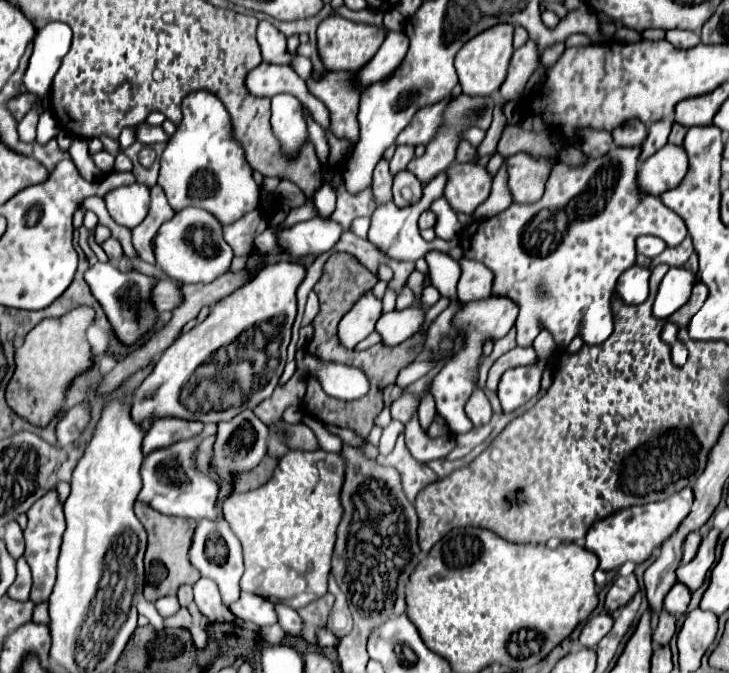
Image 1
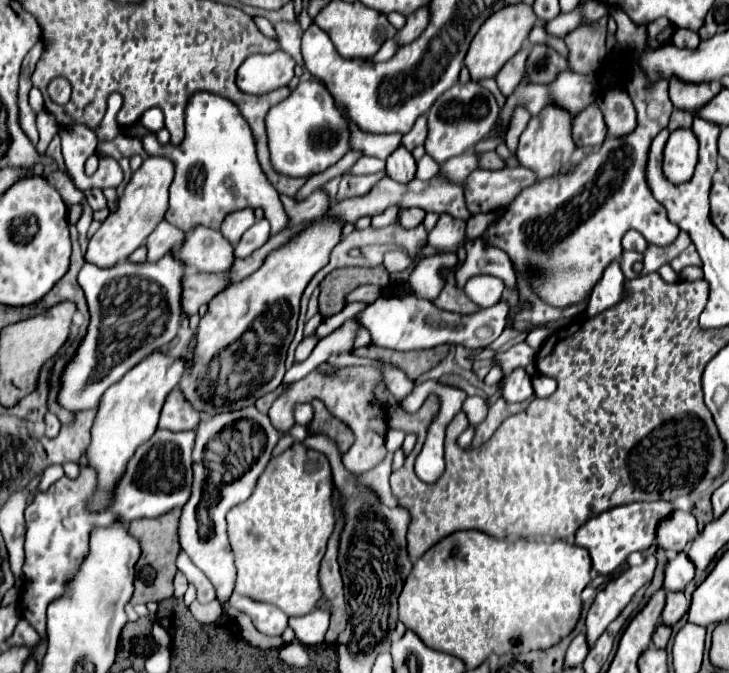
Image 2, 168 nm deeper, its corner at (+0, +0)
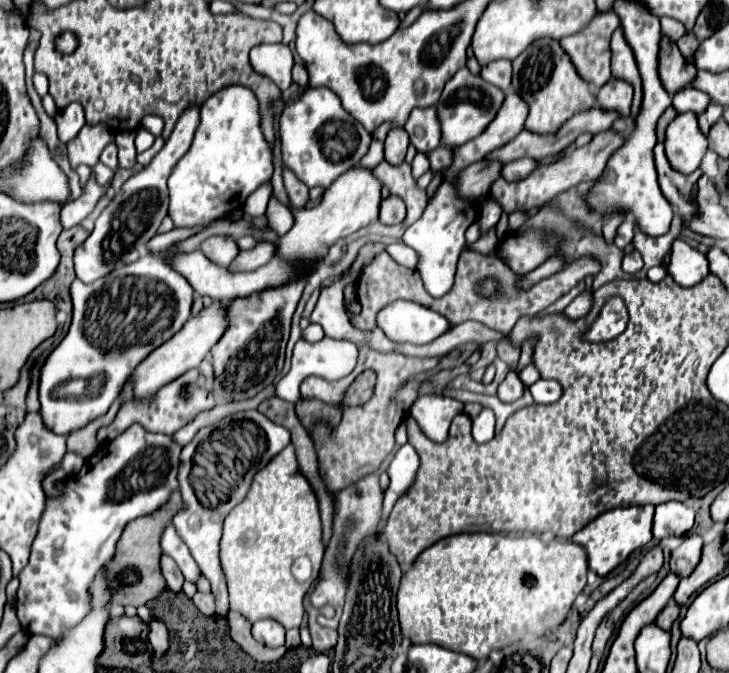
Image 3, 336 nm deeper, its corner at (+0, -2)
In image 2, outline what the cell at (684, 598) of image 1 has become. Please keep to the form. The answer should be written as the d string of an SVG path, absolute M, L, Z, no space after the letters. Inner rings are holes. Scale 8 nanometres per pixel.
M686 552L676 554L668 564L666 564L666 580L664 580L664 588L666 590L684 590L686 584L694 578L694 564L692 560L688 560Z

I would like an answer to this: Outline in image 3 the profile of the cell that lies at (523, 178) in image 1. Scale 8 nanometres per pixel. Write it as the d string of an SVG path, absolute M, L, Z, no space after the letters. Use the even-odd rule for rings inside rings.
M552 38L534 40L534 42L512 62L512 66L514 66L512 88L514 88L516 92L520 92L520 96L522 96L522 98L528 102L528 106L530 106L530 114L528 114L528 120L526 120L526 130L530 130L530 132L534 132L534 134L542 134L542 136L544 136L544 134L556 134L556 132L562 128L562 124L566 124L574 114L584 112L584 110L590 110L590 108L596 104L596 94L592 92L590 84L584 82L584 80L576 74L572 62L570 62L570 58L568 58L568 54L560 48L558 40L552 40Z

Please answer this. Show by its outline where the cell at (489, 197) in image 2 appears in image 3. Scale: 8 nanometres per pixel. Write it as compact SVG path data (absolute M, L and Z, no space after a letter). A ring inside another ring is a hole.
M604 130L604 132L596 134L590 144L568 152L564 158L560 158L552 164L540 164L522 180L506 182L504 178L496 178L490 184L488 196L494 202L498 202L506 214L512 214L516 210L532 210L536 206L542 206L544 202L548 202L556 194L568 190L572 186L578 186L580 182L596 180L600 176L600 170L604 170L604 162L608 162L608 154L612 154L612 150L616 150L616 146L620 146L620 142L624 142L624 138L620 134L616 134L612 130Z

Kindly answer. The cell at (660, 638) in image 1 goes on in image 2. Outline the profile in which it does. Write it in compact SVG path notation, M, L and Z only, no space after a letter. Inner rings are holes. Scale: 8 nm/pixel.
M668 592L666 596L666 606L662 612L662 622L664 624L676 624L686 612L688 612L688 600L684 596L684 592Z

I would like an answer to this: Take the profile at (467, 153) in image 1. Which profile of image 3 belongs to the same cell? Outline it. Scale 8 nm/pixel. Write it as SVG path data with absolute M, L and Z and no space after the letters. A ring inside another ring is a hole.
M518 158L518 160L512 160L512 162L504 164L502 170L500 170L500 176L508 182L520 180L520 178L524 178L524 174L530 174L532 168L536 168L536 166L538 164L532 158Z

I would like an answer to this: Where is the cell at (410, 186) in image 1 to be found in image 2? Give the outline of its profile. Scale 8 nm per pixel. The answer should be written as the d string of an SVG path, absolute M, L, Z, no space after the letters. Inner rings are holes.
M400 144L388 158L386 158L386 174L396 182L410 182L416 172L416 160L412 154Z

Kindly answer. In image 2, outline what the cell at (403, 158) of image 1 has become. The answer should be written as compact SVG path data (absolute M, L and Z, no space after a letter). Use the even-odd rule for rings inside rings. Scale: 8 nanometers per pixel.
M420 116L418 120L416 120L416 124L412 126L412 130L410 132L406 132L404 136L402 136L402 144L408 148L408 150L414 150L416 146L422 146L424 144L424 140L426 140L426 136L428 136L428 122L426 122L426 116Z

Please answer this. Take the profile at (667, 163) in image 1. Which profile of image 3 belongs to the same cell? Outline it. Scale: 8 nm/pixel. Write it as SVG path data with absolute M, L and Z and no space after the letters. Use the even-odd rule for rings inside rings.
M678 114L666 130L664 144L670 166L680 174L692 174L708 150L708 140L698 128L696 114Z

